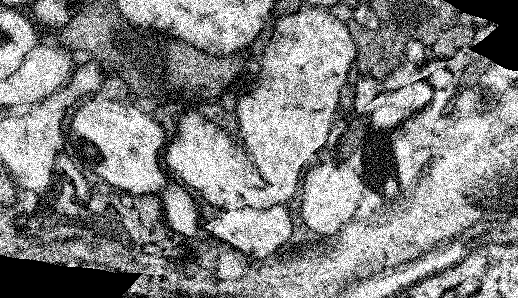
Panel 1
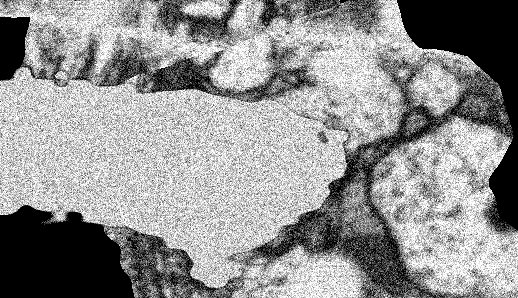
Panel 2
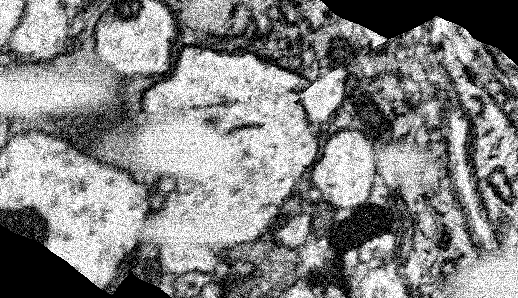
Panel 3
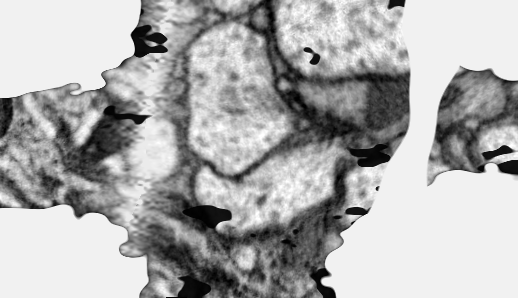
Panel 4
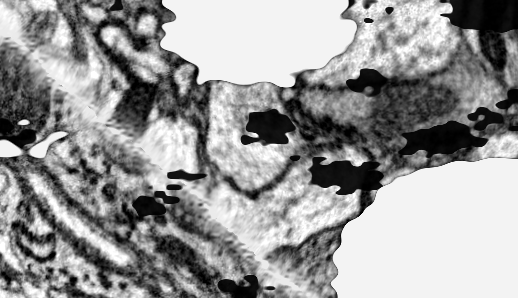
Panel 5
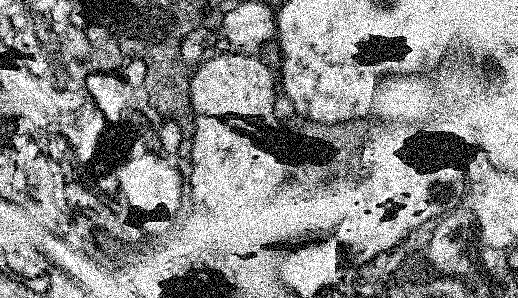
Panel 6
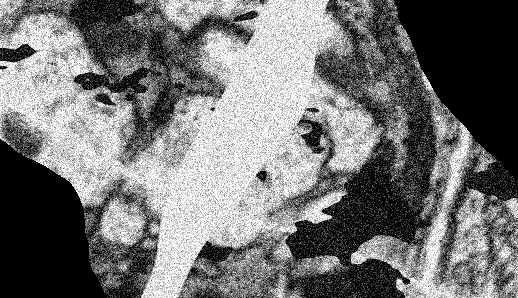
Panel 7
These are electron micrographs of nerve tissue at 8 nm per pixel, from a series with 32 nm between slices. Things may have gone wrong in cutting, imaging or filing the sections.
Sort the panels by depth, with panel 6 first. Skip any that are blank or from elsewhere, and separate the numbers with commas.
6, 2, 7, 1, 4, 5, 3

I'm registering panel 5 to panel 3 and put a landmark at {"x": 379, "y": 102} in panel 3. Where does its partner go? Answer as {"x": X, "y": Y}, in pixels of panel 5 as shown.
{"x": 205, "y": 239}

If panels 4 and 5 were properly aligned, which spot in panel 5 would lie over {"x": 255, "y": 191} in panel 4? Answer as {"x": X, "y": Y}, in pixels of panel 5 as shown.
{"x": 275, "y": 207}

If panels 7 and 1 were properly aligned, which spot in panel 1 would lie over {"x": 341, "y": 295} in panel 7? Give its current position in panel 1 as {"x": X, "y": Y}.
{"x": 387, "y": 168}

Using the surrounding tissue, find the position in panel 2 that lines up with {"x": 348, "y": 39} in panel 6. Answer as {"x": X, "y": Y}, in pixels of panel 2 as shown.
{"x": 453, "y": 193}

